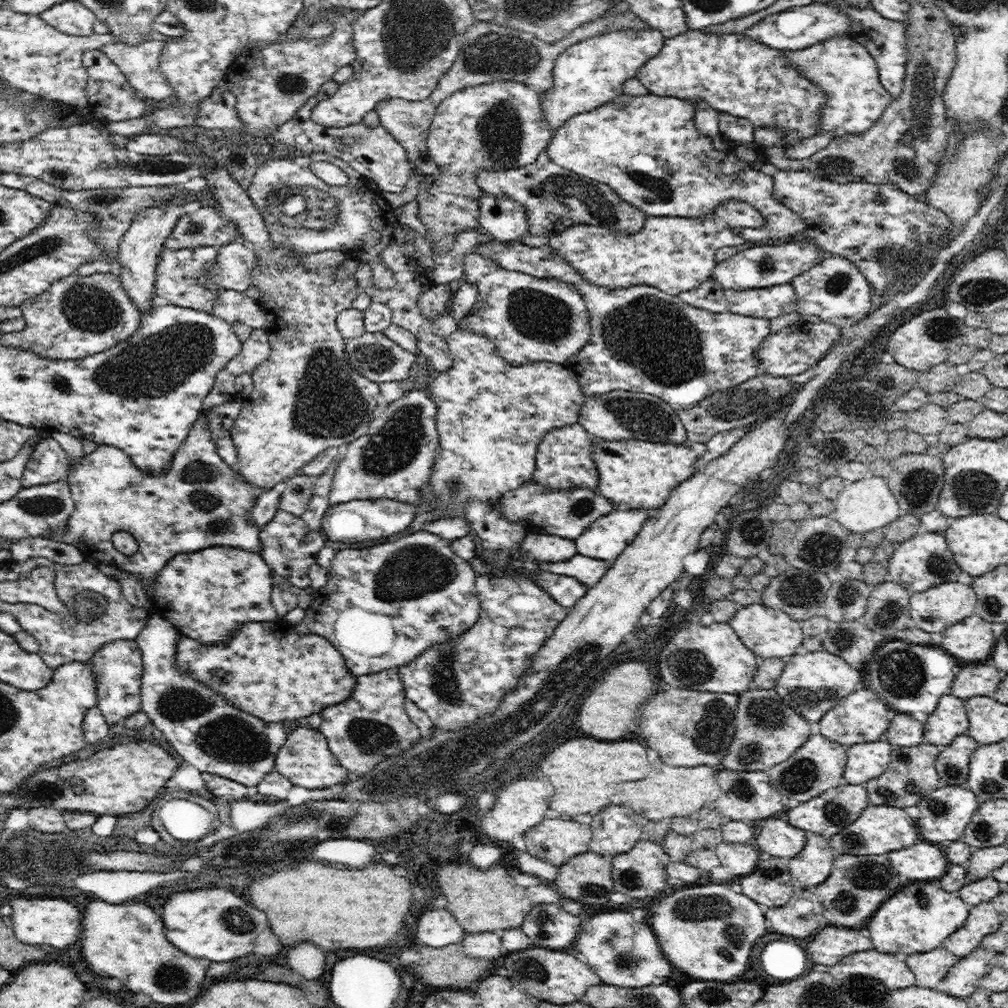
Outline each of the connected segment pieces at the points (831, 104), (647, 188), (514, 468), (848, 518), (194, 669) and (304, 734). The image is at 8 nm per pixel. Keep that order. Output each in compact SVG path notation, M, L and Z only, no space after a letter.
M836 36L822 44L796 51L782 51L785 60L802 76L817 84L826 95L818 134L831 130L833 136L862 134L876 123L893 97L880 82L877 62L868 50L849 36Z
M622 93L610 103L596 107L591 112L584 112L569 118L555 130L546 151L554 163L576 175L593 178L607 184L622 200L639 208L648 217L696 218L711 215L724 201L740 199L757 208L765 218L763 226L755 231L738 228L734 230L745 244L786 243L792 240L794 234L806 228L806 224L798 214L774 197L772 176L752 169L752 162L742 161L736 153L732 153L732 150L714 149L712 137L700 132L696 126L694 105L686 99L658 96L652 93L644 96Z
M456 329L445 339L453 356L452 366L439 373L429 384L430 397L437 406L436 428L441 450L436 456L432 476L423 488L421 501L416 506L420 508L421 504L427 504L444 512L462 511L468 500L498 502L505 492L516 490L531 480L540 440L552 428L576 424L585 399L578 376L564 365L536 361L514 366L496 351L492 340L472 329Z
M864 478L854 484L846 485L840 496L834 500L834 505L833 518L854 533L882 528L900 516L899 504L889 487L884 482L872 478Z
M280 616L276 621L244 623L227 641L216 644L204 644L180 633L175 667L209 686L241 711L266 722L281 723L320 714L324 708L346 700L352 694L357 678L348 671L344 657L328 639L312 633L300 635L293 624Z
M296 727L292 733L287 734L286 742L280 747L277 752L275 760L275 769L286 778L291 780L291 783L296 786L304 786L304 788L330 788L334 784L341 784L347 782L347 770L340 764L340 761L336 758L336 755L329 749L329 742L324 734L320 733L320 730L312 727Z

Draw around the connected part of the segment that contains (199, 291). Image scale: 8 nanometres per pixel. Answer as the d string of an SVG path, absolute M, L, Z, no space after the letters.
M199 247L170 249L163 248L157 262L155 292L156 295L172 305L184 308L193 308L199 311L211 313L215 304L215 298L222 289L215 280L207 280L207 270L215 263L219 253L218 247Z

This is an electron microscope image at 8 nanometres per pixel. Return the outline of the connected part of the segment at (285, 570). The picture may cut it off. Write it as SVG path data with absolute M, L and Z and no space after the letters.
M278 510L275 518L261 528L261 555L272 572L287 577L292 588L303 589L311 585L308 568L316 563L318 551L324 546L324 538L320 533L312 533L301 517L293 516L284 510Z

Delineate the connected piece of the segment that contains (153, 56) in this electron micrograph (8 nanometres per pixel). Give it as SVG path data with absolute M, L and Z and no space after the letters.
M156 40L144 41L138 46L129 46L119 41L116 44L107 43L101 50L120 67L130 85L143 98L152 102L172 101L175 96L174 89L168 84L159 65L159 56L164 46L165 42Z

